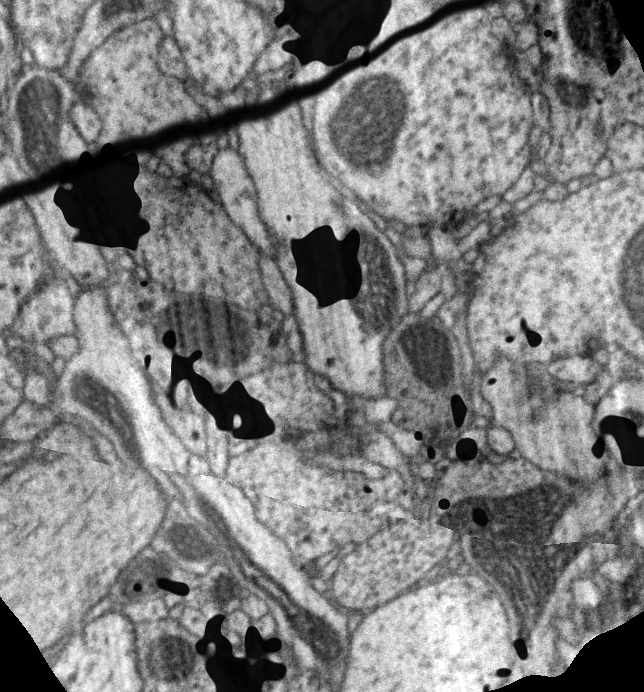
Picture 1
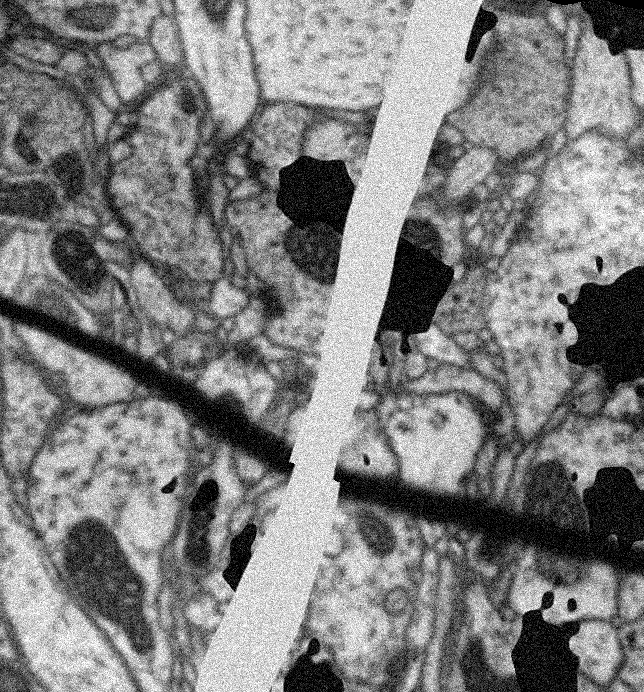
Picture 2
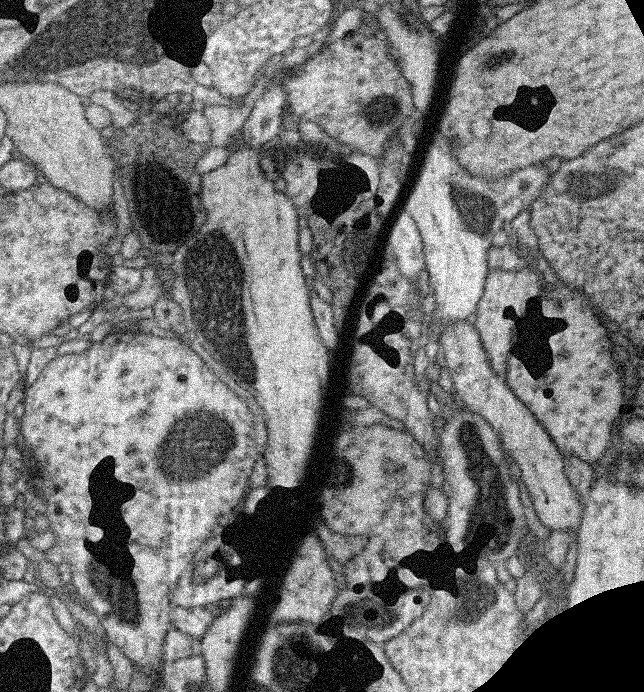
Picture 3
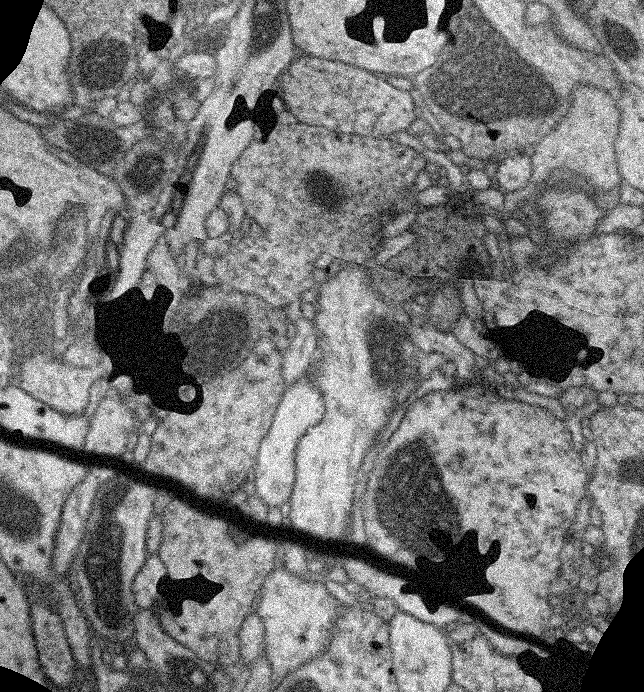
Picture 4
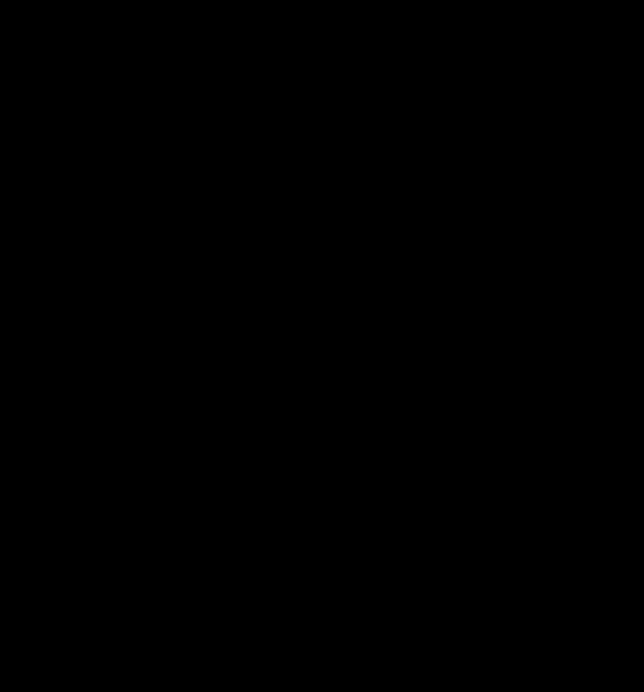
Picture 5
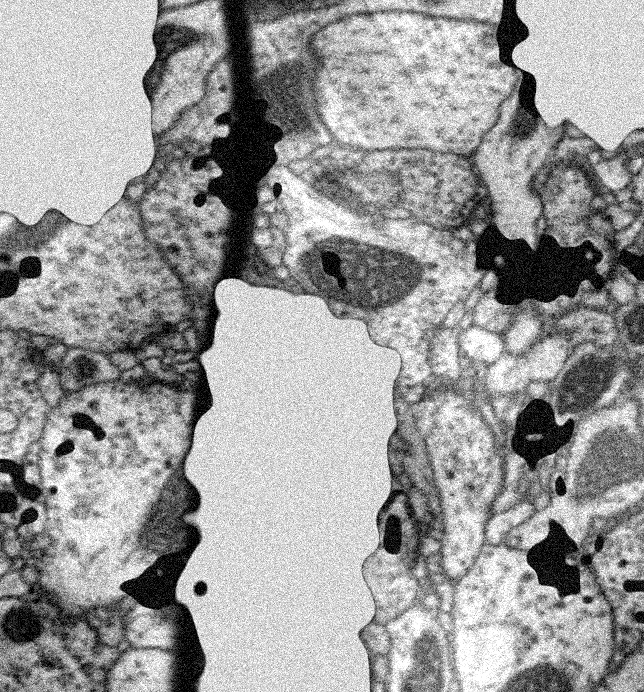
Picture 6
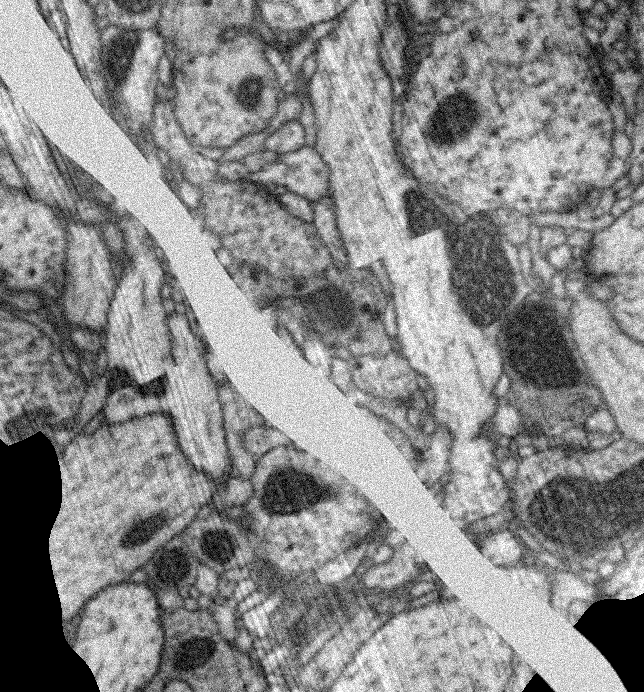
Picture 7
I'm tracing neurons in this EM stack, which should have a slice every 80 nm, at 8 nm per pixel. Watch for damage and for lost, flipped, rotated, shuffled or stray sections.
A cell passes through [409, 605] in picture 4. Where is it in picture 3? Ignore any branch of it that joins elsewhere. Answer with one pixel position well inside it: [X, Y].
[217, 572]

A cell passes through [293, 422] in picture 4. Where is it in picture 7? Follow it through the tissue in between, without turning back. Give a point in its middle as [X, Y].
[301, 171]

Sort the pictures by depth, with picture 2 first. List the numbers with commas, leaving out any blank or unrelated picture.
2, 6, 4, 1, 3, 7

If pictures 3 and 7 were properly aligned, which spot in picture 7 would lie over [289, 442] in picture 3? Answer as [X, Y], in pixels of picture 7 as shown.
[369, 136]

